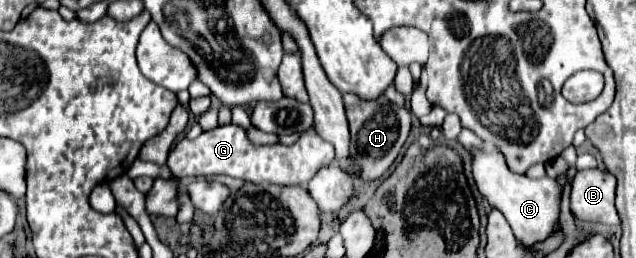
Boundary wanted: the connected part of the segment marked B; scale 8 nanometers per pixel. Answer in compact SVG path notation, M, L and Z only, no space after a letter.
M600 168L578 170L570 190L570 210L584 222L618 226L620 218L614 208L616 178Z

